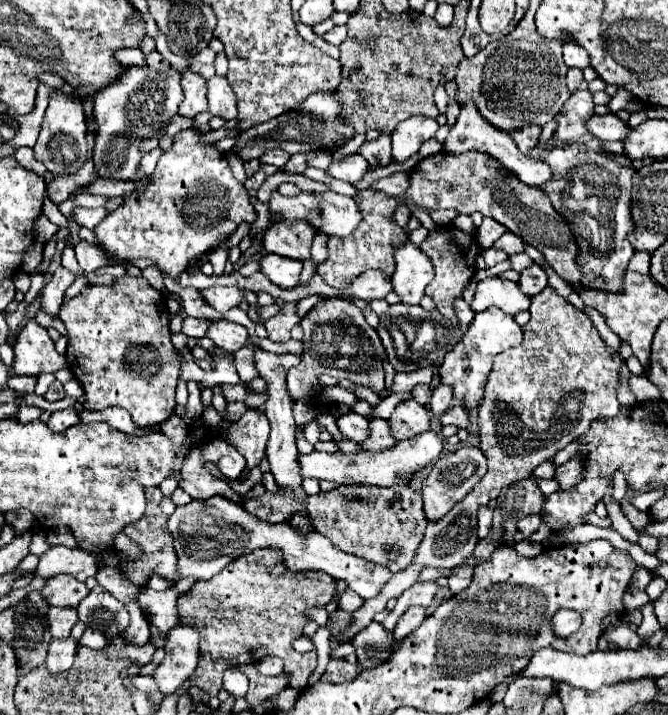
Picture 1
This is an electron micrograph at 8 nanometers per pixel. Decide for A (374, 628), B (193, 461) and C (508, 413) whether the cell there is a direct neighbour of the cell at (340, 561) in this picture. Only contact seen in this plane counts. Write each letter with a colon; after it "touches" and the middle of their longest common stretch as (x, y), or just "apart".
A: apart
B: touches (218, 495)
C: touches (381, 589)

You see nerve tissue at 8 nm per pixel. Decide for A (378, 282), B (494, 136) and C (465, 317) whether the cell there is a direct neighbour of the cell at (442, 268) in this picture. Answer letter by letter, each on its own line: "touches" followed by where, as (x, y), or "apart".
A: apart
B: apart
C: touches (454, 308)

